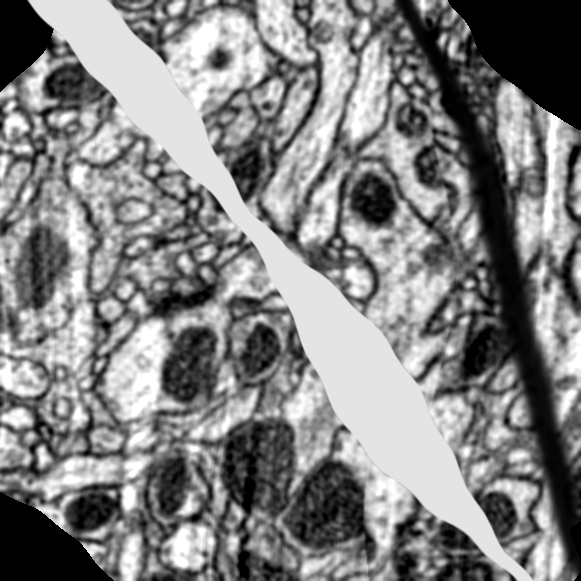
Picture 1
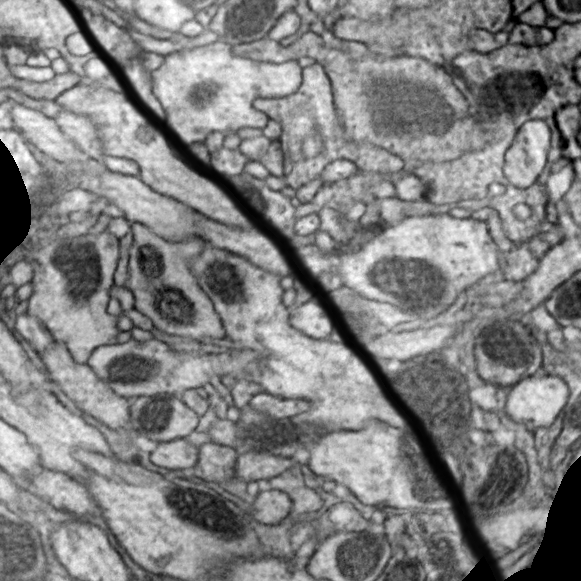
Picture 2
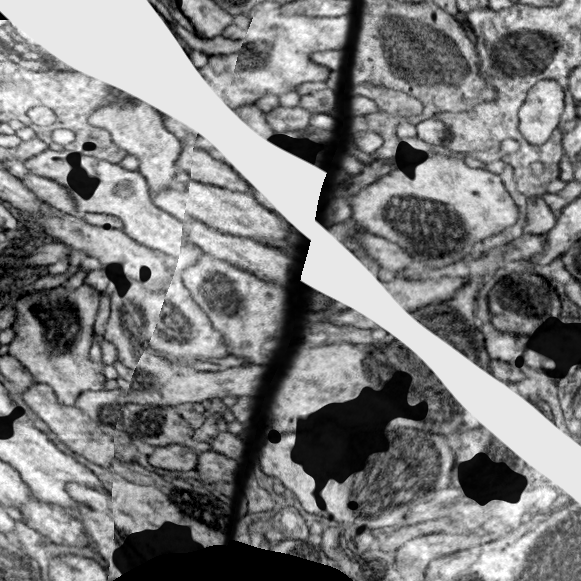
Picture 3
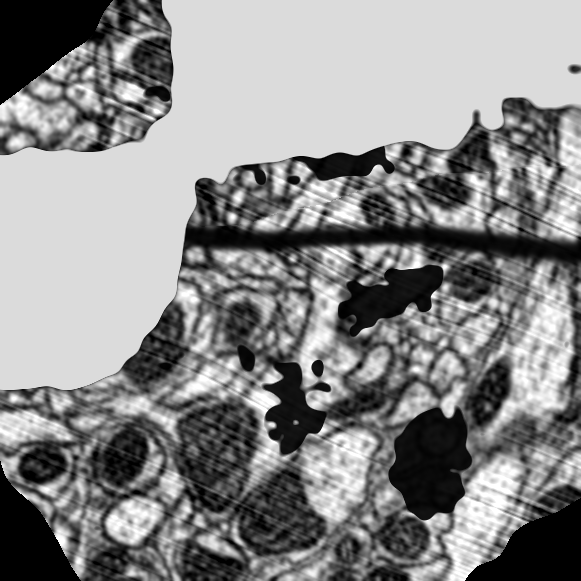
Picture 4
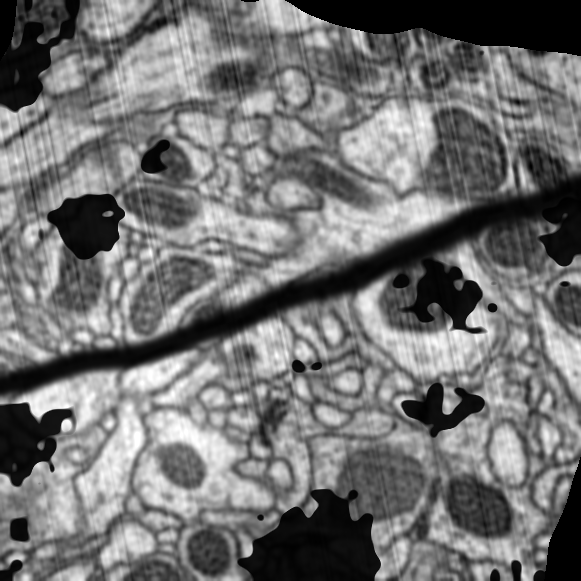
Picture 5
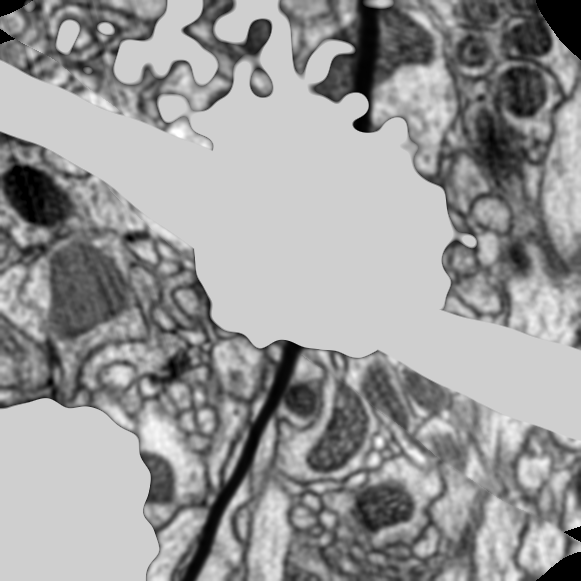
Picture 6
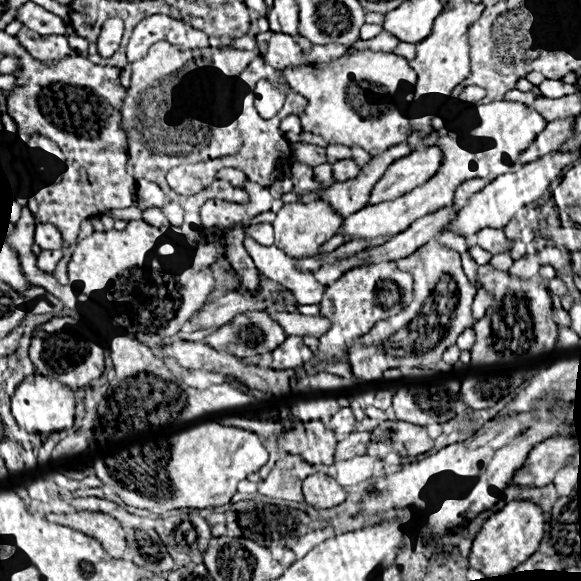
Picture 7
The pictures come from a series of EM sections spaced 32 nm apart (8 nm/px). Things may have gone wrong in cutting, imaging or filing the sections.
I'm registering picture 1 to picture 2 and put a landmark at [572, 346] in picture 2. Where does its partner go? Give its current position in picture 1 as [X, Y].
[127, 537]

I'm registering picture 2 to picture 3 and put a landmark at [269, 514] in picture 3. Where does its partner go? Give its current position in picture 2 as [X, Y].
[316, 513]

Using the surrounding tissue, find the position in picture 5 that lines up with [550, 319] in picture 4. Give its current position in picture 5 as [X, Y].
[143, 72]

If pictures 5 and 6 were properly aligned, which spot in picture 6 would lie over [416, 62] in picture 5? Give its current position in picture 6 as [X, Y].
[488, 65]

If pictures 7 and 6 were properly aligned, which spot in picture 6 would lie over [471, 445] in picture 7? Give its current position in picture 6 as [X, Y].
[484, 415]

